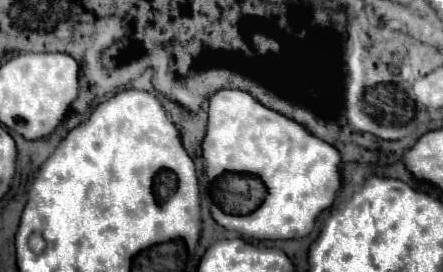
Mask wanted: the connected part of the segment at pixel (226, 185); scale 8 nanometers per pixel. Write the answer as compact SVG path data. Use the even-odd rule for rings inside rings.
M219 90L211 96L209 124L201 148L209 180L231 172L217 182L217 200L209 206L213 220L253 240L293 240L307 236L319 212L333 204L341 186L341 156L331 144L315 138L283 114L265 108L243 90Z

